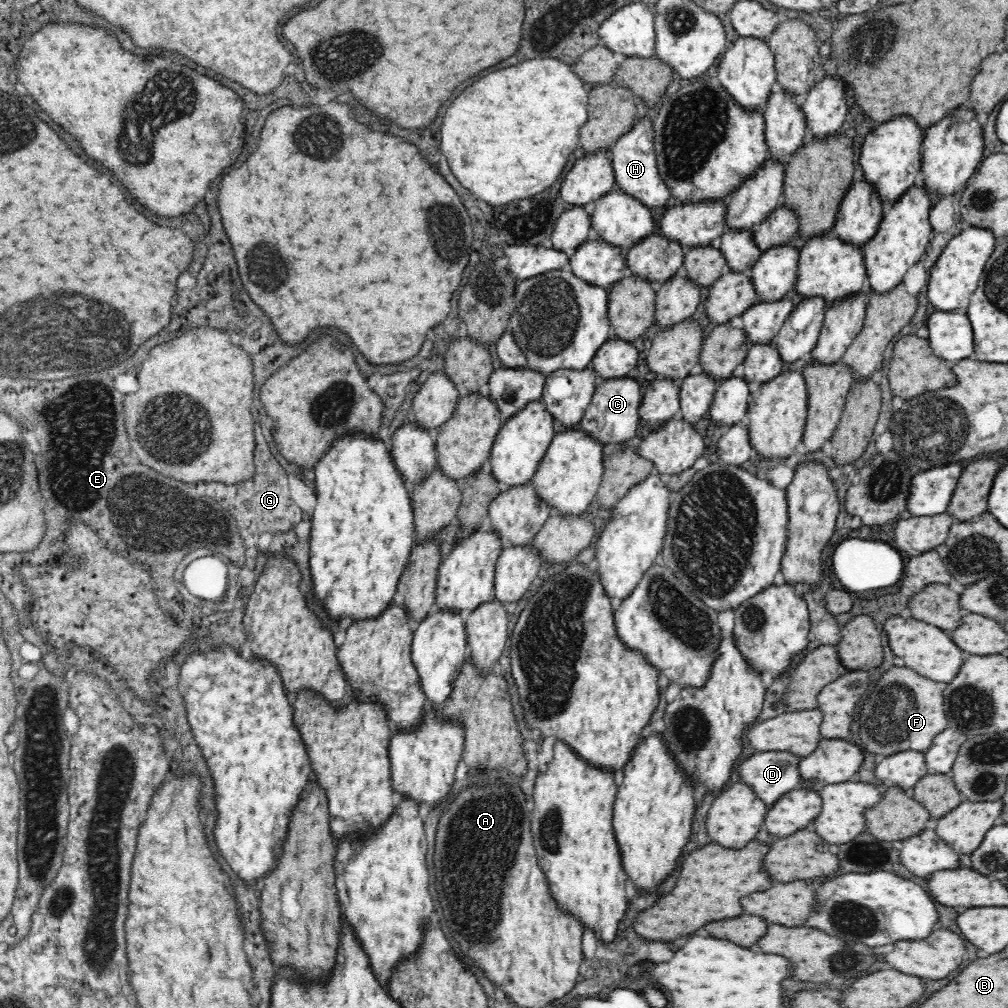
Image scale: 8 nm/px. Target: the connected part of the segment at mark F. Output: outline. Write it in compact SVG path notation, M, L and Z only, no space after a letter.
M894 665L880 680L878 684L872 688L870 696L864 696L864 702L860 706L860 714L858 714L858 734L860 740L864 744L864 748L872 754L896 754L898 750L923 752L925 753L937 734L940 734L946 727L950 726L948 711L943 706L945 703L944 689L946 684L930 680L914 669L908 667L897 667Z

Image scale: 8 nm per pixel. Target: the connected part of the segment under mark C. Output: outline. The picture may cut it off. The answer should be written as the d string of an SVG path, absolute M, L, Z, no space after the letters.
M632 378L603 382L596 387L592 402L579 422L580 428L587 436L602 443L606 453L620 449L626 443L638 440L637 431L640 422L638 410L642 400L640 386Z

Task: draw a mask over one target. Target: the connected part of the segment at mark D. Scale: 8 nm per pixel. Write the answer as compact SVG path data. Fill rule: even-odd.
M788 751L756 752L738 764L741 782L772 806L781 796L801 788L801 757Z

